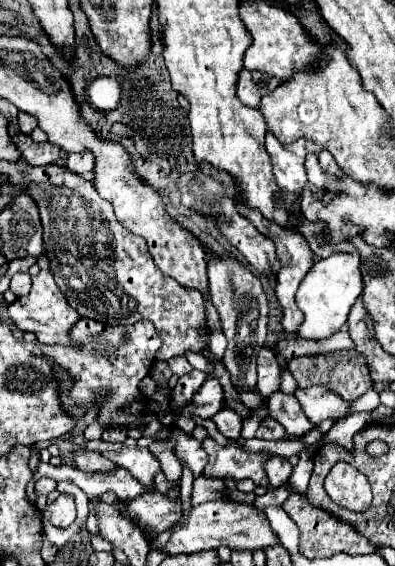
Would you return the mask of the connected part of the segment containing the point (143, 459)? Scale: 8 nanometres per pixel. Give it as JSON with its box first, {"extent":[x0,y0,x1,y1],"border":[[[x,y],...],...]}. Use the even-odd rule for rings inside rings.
{"extent":[85,441,161,489],"border":[[[89,441],[85,449],[97,451],[103,457],[111,459],[115,465],[125,467],[139,483],[143,483],[147,489],[151,489],[153,475],[161,471],[159,461],[151,455],[145,447],[125,447],[121,443],[105,443],[105,441]]]}

